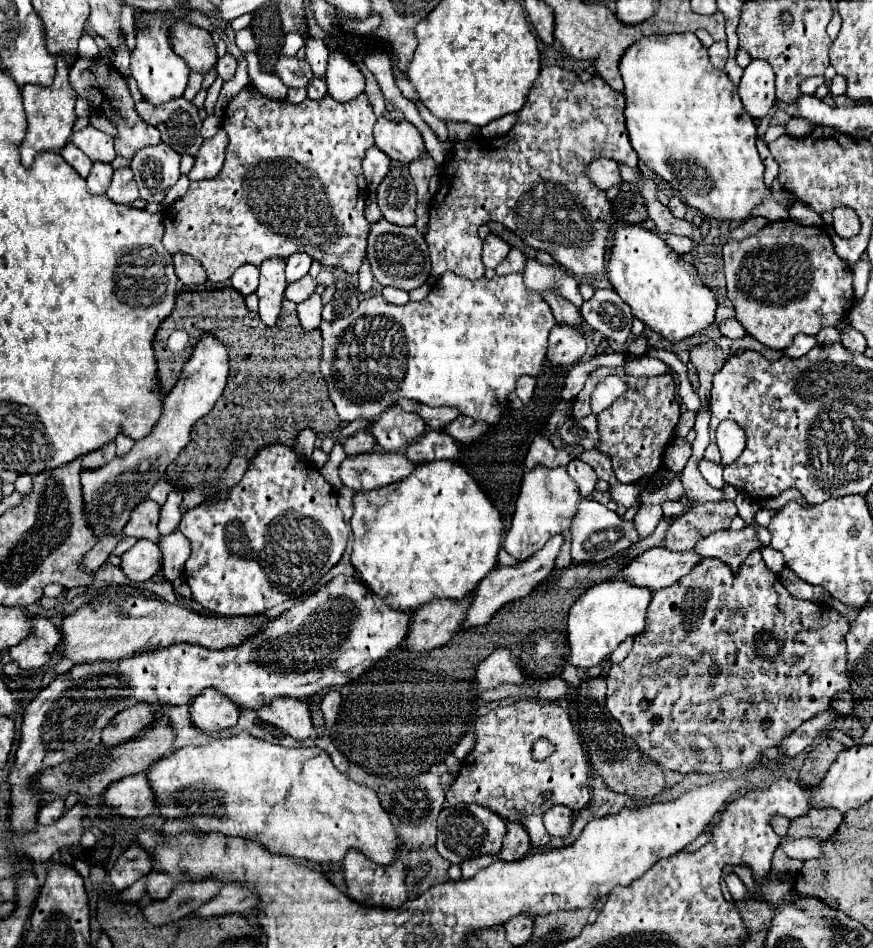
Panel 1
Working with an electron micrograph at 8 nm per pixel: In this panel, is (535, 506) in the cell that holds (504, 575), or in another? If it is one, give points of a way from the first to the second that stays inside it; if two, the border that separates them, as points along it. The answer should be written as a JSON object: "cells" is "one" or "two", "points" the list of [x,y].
{"cells":"two","points":[[518,562],[529,560],[533,556],[533,553],[539,552],[544,547],[544,544],[546,544],[546,542],[552,536],[561,535]]}

